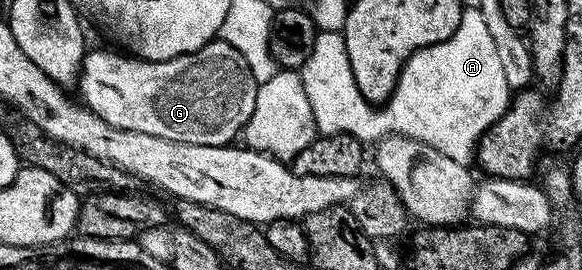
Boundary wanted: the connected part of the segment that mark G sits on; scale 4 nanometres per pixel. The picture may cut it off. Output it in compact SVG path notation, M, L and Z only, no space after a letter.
M221 40L206 42L191 54L181 54L172 60L159 62L146 62L143 58L114 50L91 49L82 59L82 68L76 79L76 87L82 93L81 101L86 109L100 116L100 120L116 128L160 136L160 140L201 146L231 145L237 139L234 137L237 134L239 137L245 131L252 108L256 108L258 82L248 68L248 60L244 60L244 56L240 56L232 44Z

